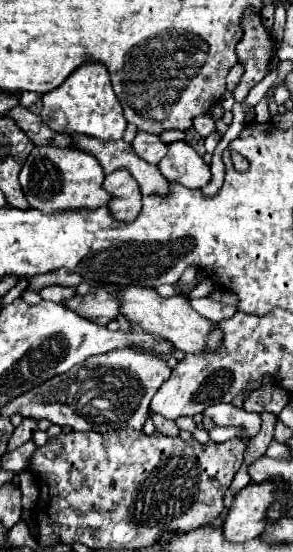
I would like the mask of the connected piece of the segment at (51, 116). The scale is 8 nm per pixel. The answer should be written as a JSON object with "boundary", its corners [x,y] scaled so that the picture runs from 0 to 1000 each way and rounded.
{"boundary":[[[321,109],[280,116],[280,123],[266,123],[232,145],[218,145],[205,159],[143,174],[137,214],[191,239],[266,239],[341,254],[410,254],[437,225],[423,214],[423,199],[382,163],[369,127],[355,123],[355,116],[321,116]]]}

